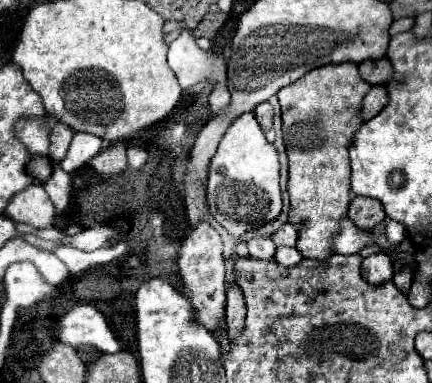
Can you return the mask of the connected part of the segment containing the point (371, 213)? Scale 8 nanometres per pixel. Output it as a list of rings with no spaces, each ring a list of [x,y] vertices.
[[[355,197],[349,205],[347,215],[363,231],[369,231],[371,227],[375,227],[387,219],[385,209],[381,207],[381,201],[369,199],[369,197]]]

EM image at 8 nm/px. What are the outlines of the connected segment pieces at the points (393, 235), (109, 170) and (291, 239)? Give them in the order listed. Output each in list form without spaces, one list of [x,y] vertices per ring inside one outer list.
[[[387,219],[387,227],[385,227],[385,233],[387,233],[387,239],[395,241],[395,243],[401,243],[405,237],[407,237],[407,231],[403,225],[399,225],[397,221],[393,219]]]
[[[121,141],[113,143],[111,147],[99,151],[93,159],[91,165],[95,167],[97,173],[105,173],[105,175],[117,175],[121,171],[125,171],[127,167],[127,153],[125,153],[125,145]]]
[[[287,223],[287,225],[283,225],[271,239],[273,239],[273,243],[277,245],[277,247],[281,247],[281,245],[285,245],[285,247],[295,247],[295,243],[297,243],[297,227],[295,225],[291,225],[291,223]]]

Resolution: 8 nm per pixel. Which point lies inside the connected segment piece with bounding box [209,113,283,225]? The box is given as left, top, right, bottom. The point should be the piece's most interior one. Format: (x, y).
(245, 157)

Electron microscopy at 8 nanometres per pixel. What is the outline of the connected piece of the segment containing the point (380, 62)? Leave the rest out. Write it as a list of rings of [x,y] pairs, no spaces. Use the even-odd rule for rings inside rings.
[[[385,57],[383,59],[369,59],[359,65],[359,75],[371,85],[385,85],[391,79],[393,69],[391,69],[389,59],[385,59]]]

